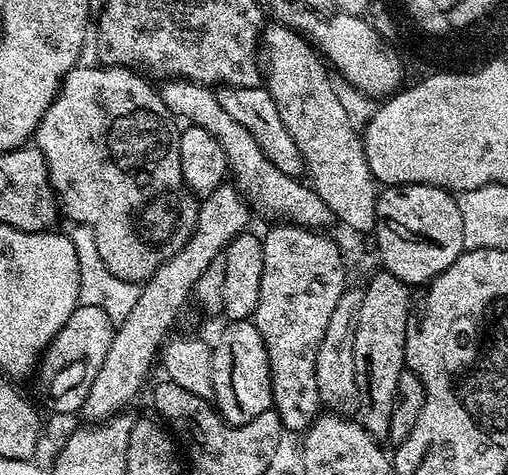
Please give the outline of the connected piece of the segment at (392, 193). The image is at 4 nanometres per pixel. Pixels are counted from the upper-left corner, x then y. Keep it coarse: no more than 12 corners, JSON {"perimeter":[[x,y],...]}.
{"perimeter":[[431,184],[378,194],[381,267],[411,286],[464,251],[457,199]]}

